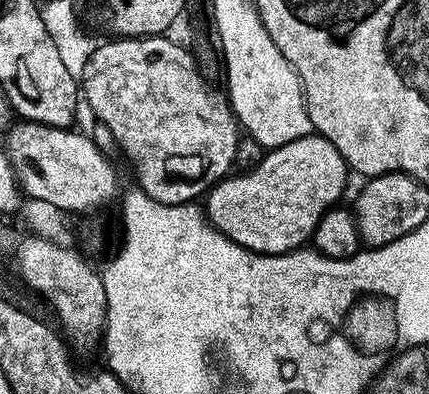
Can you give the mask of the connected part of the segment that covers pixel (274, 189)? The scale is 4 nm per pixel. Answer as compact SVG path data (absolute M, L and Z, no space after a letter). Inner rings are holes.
M317 135L301 137L269 150L255 168L238 175L242 177L230 175L219 180L205 194L204 213L215 229L254 253L293 253L313 238L322 216L341 202L338 200L346 189L346 173L346 160L328 139Z

